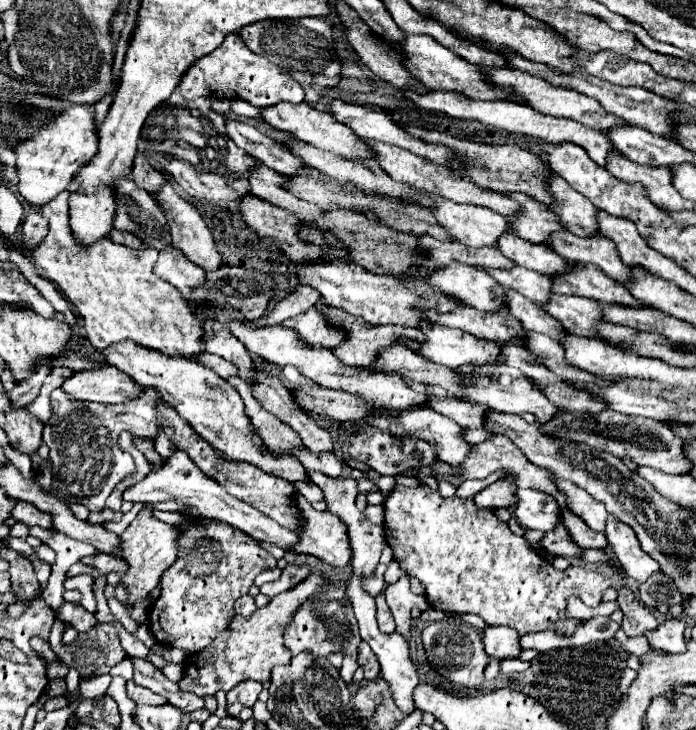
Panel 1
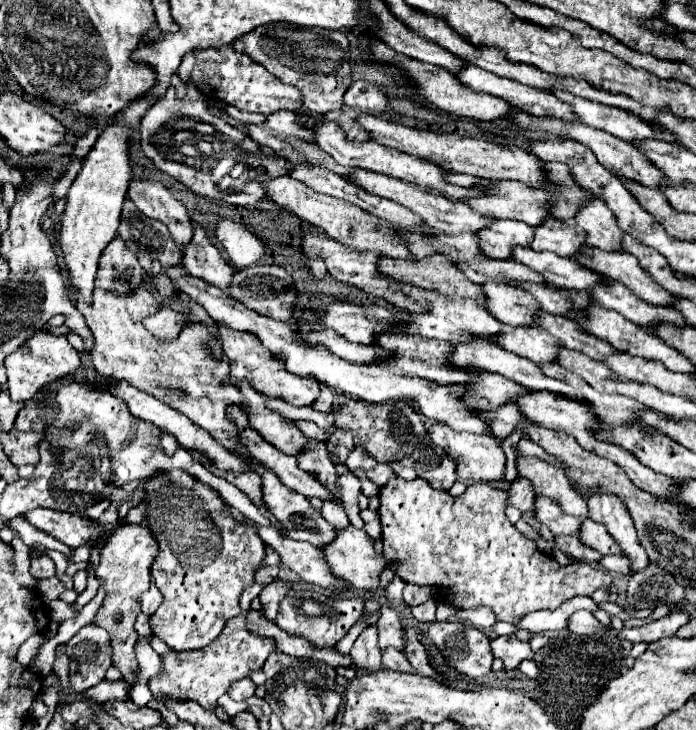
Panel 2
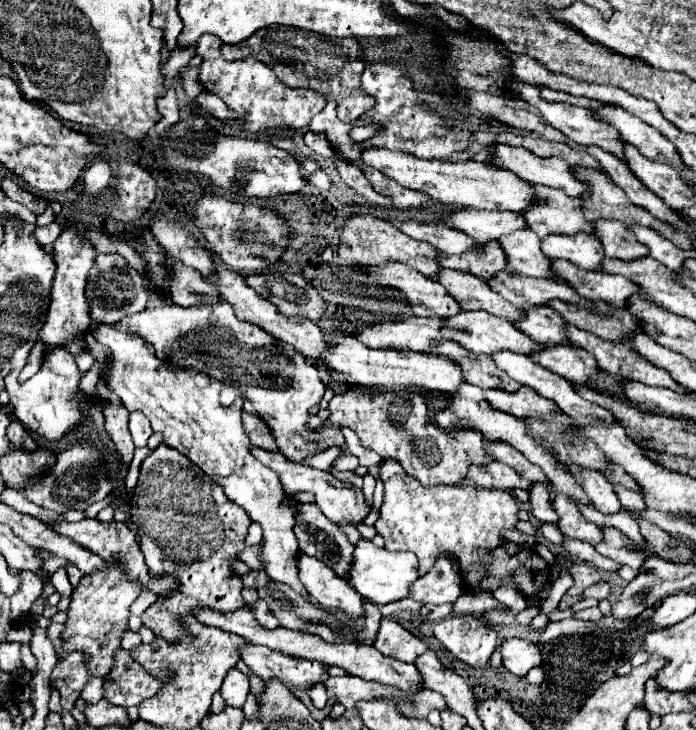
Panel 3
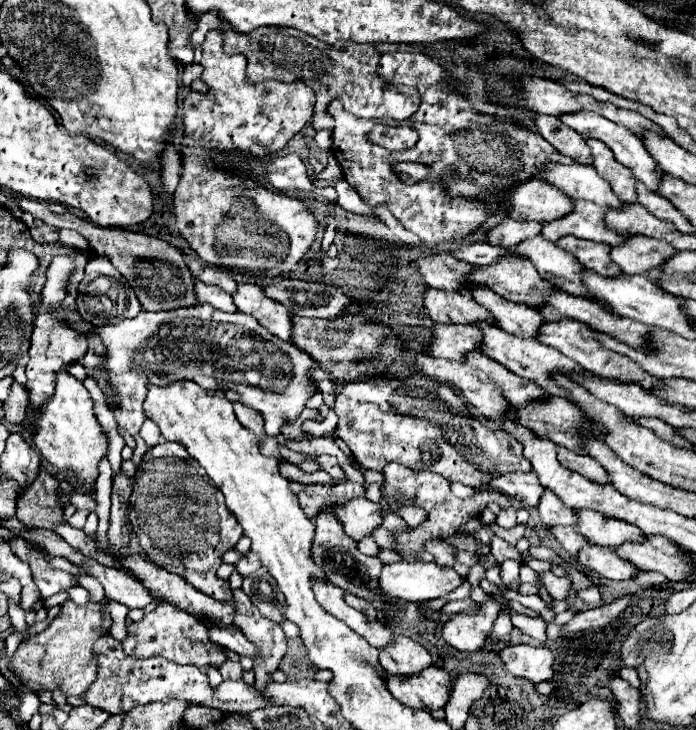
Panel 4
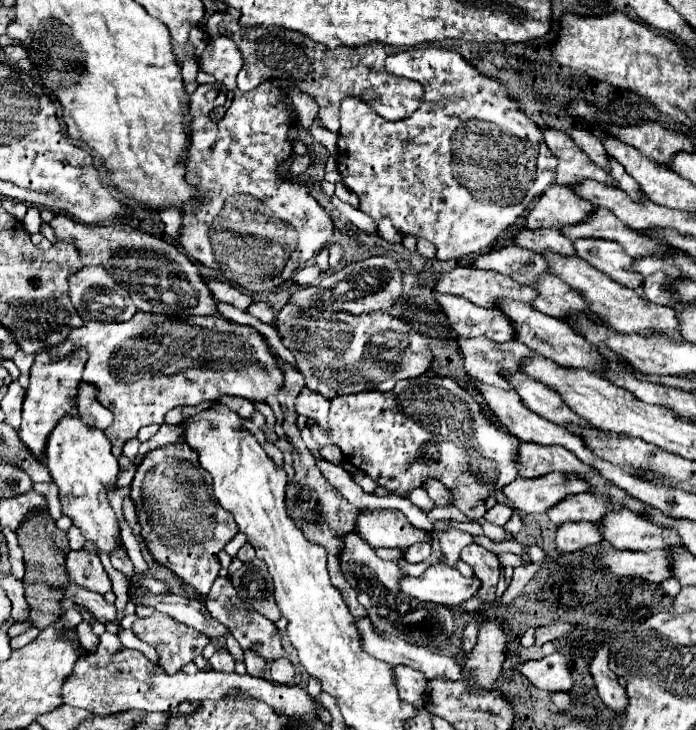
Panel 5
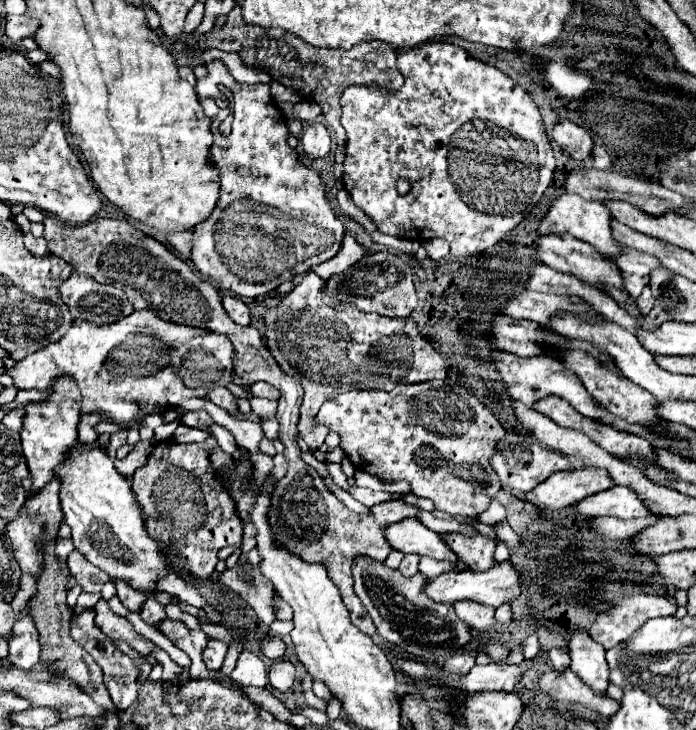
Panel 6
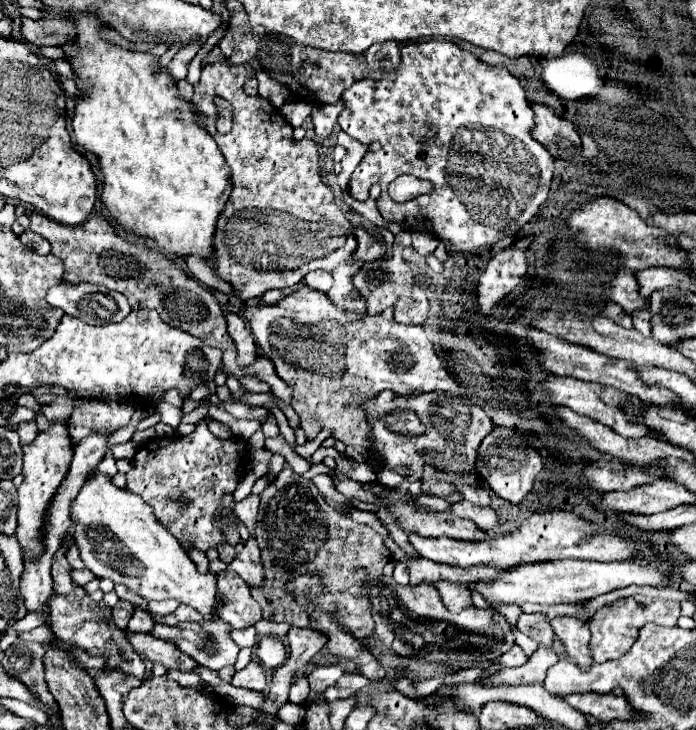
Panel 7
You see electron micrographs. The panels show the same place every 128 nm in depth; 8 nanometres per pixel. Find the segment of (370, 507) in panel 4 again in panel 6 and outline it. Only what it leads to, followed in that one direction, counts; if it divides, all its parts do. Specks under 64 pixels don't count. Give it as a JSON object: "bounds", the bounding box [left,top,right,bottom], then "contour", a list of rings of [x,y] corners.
{"bounds":[384,518,458,560],"contour":[[[404,518],[400,522],[388,524],[384,528],[384,538],[388,538],[390,548],[400,550],[402,554],[416,552],[436,560],[458,560],[444,540],[440,540],[440,534],[428,530],[418,518]]]}

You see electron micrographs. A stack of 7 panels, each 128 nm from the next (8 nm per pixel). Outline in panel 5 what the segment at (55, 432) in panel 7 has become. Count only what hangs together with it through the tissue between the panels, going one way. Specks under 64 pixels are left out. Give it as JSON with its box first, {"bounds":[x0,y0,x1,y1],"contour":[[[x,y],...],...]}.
{"bounds":[18,348,88,458],"contour":[[[44,348],[44,352],[36,352],[34,364],[30,368],[30,386],[26,390],[26,398],[22,406],[22,428],[18,432],[20,440],[28,446],[28,450],[36,458],[42,458],[48,434],[64,416],[64,412],[68,412],[74,406],[72,400],[78,396],[78,382],[82,380],[82,370],[88,360],[88,352],[84,350],[72,352],[72,356],[64,356],[64,360],[52,360],[48,352],[52,352],[52,348]]]}

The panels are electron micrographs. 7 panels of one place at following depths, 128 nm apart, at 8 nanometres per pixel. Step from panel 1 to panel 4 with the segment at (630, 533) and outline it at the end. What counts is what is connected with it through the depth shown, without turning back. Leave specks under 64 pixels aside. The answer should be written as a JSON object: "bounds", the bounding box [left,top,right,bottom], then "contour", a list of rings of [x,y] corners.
{"bounds":[558,448,608,484],"contour":[[[558,448],[558,458],[560,458],[562,466],[566,466],[566,468],[578,472],[578,474],[582,474],[584,478],[588,478],[588,480],[592,480],[596,484],[608,484],[608,474],[590,456],[576,454],[576,452],[568,450],[568,448]]]}

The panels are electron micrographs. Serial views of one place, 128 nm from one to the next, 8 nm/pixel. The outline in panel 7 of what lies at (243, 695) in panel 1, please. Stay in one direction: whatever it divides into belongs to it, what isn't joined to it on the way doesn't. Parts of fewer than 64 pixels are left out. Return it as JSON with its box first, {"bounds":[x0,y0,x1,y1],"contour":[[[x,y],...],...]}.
{"bounds":[174,620,240,670],"contour":[[[216,620],[216,622],[206,622],[204,626],[200,624],[178,624],[182,628],[182,636],[174,642],[184,654],[194,658],[198,664],[210,668],[210,670],[220,670],[228,664],[236,662],[236,656],[240,648],[234,644],[230,630],[232,626]]]}

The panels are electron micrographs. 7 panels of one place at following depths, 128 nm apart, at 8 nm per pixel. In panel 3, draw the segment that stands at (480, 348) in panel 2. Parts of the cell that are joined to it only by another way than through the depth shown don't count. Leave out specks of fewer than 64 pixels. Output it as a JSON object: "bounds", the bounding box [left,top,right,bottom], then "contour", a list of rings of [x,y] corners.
{"bounds":[490,352,614,424],"contour":[[[494,352],[494,354],[490,354],[490,356],[492,356],[492,360],[496,362],[496,366],[498,366],[500,370],[504,370],[512,380],[516,380],[516,382],[520,382],[522,386],[528,386],[528,388],[540,392],[540,396],[544,396],[544,398],[554,400],[554,402],[560,406],[560,410],[564,410],[568,416],[576,418],[578,422],[584,422],[584,424],[586,424],[590,418],[604,420],[606,424],[608,424],[608,422],[614,422],[614,416],[612,416],[606,408],[584,400],[582,396],[578,396],[578,392],[574,390],[574,386],[572,386],[568,380],[564,380],[562,376],[556,376],[556,374],[550,372],[550,370],[544,370],[542,366],[534,364],[528,356],[520,356],[520,354],[516,354],[516,352]]]}

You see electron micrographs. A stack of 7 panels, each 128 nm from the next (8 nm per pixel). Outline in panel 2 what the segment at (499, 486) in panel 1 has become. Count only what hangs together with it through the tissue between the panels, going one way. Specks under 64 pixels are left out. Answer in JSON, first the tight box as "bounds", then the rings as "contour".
{"bounds":[506,476,534,512],"contour":[[[518,476],[506,488],[506,502],[508,502],[508,506],[518,508],[520,512],[532,512],[532,508],[534,508],[532,506],[532,502],[534,502],[532,484],[528,480],[524,480],[522,476]]]}

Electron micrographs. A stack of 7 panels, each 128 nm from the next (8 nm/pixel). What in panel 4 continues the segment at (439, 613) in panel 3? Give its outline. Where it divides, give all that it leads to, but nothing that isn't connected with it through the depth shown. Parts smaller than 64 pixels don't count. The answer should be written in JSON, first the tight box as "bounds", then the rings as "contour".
{"bounds":[442,598,475,614],"contour":[[[466,598],[466,600],[454,600],[454,602],[446,602],[442,606],[442,614],[458,614],[458,612],[470,612],[475,607],[475,602]]]}

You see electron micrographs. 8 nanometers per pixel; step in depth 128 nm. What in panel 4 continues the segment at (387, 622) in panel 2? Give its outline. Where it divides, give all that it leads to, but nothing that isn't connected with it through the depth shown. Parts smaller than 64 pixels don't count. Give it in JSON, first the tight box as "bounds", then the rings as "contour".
{"bounds":[378,636,432,676],"contour":[[[394,636],[394,644],[388,648],[380,648],[378,658],[384,670],[404,676],[416,674],[432,664],[430,652],[408,636]]]}

